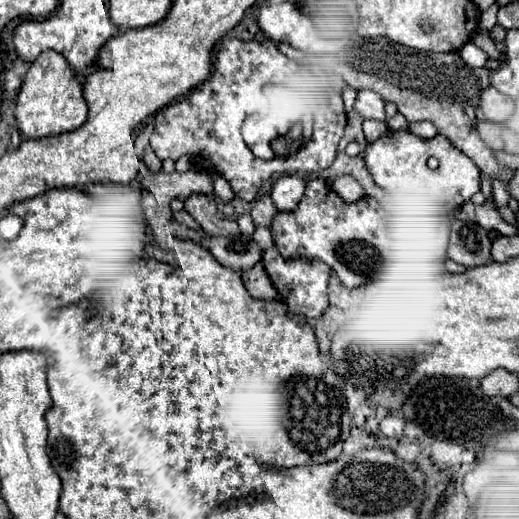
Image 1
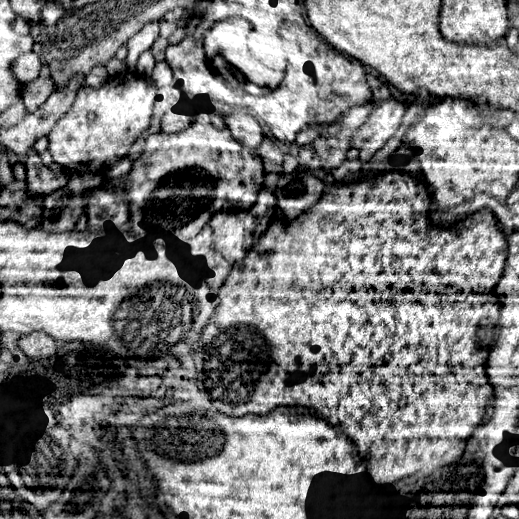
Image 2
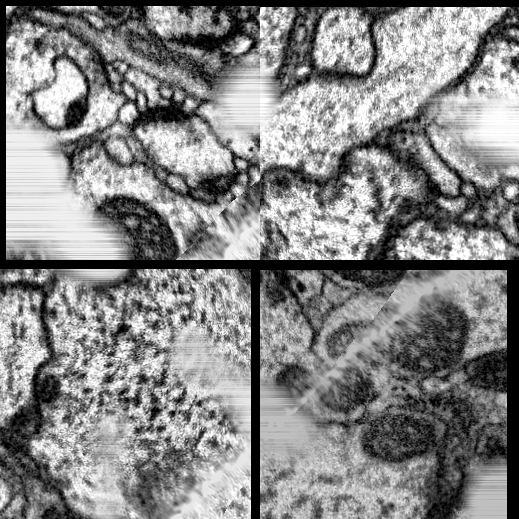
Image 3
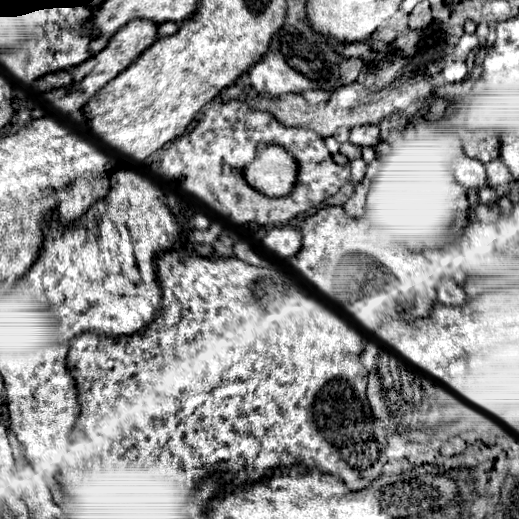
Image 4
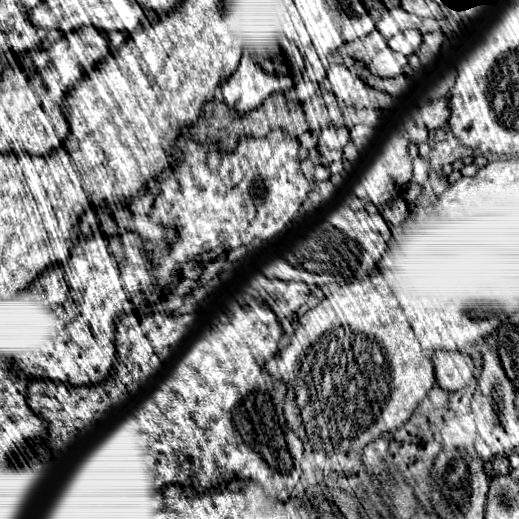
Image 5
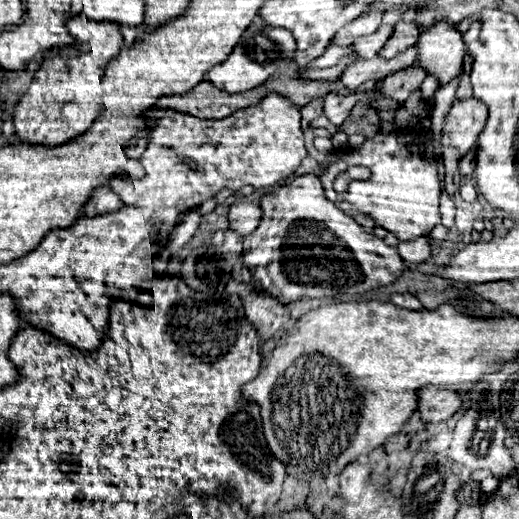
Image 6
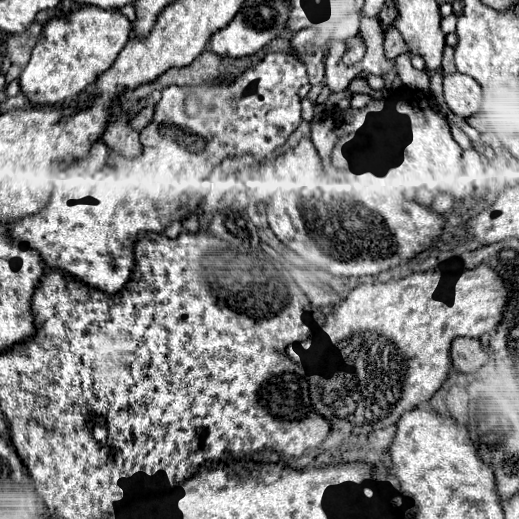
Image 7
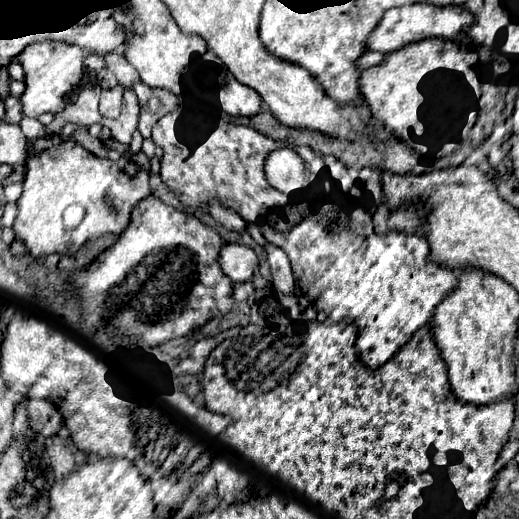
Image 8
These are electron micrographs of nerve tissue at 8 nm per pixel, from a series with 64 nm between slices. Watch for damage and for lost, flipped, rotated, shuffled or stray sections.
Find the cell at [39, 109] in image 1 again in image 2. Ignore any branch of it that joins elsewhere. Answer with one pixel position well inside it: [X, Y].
[471, 10]

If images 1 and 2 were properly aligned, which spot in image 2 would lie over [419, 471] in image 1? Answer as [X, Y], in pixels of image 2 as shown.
[124, 421]

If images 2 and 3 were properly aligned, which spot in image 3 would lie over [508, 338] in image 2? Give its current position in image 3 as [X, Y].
[23, 395]

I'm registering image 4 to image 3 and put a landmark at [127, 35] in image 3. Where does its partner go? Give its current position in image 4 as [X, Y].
[343, 99]

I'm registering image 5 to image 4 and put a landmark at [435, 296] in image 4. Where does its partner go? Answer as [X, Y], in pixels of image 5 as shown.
[378, 261]

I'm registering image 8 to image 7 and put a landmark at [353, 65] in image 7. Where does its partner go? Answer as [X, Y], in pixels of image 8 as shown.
[110, 119]

